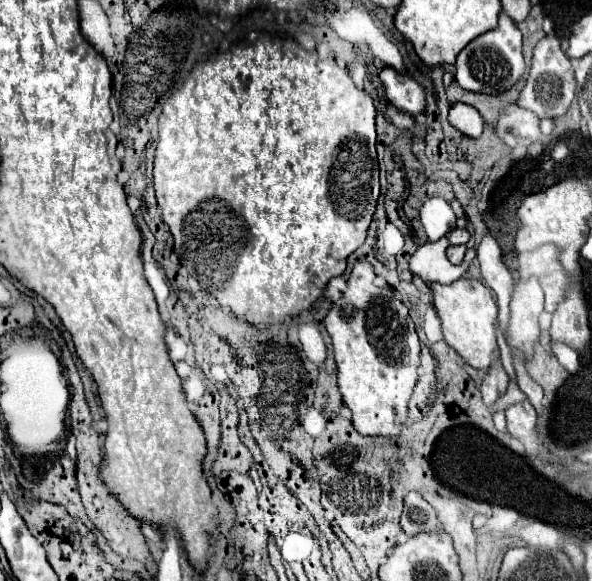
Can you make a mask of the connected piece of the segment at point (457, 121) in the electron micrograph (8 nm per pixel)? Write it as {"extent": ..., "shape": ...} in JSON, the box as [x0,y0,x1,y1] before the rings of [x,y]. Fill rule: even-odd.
{"extent":[450,102,484,138],"shape":[[[460,102],[460,104],[452,104],[452,108],[450,108],[450,124],[454,128],[458,128],[464,136],[478,138],[482,134],[484,120],[476,108]]]}

